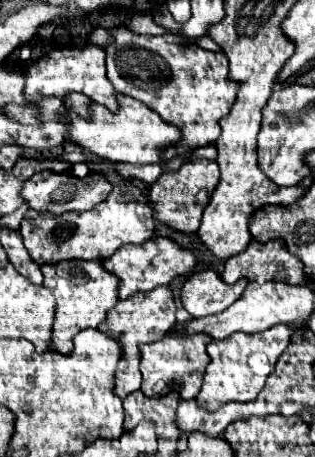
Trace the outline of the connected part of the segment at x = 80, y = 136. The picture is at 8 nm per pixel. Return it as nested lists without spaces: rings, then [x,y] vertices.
[[[117,95],[119,101],[119,109],[117,113],[107,111],[101,105],[91,105],[89,109],[91,115],[89,119],[79,117],[75,111],[71,111],[65,105],[67,117],[69,117],[69,131],[65,133],[65,141],[75,143],[79,147],[89,149],[91,153],[109,159],[109,161],[123,161],[123,163],[131,163],[131,165],[145,165],[145,163],[159,163],[159,155],[165,147],[173,145],[173,141],[177,141],[181,137],[181,131],[177,131],[177,127],[165,123],[153,109],[145,107],[141,101],[135,101],[131,97],[125,95]]]

